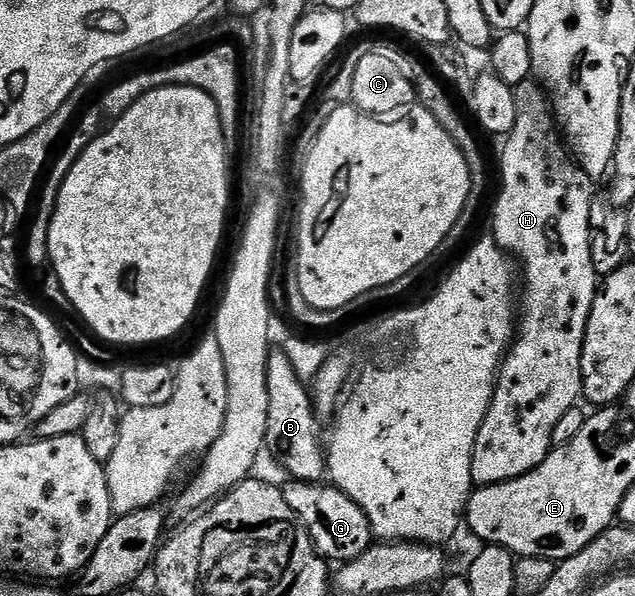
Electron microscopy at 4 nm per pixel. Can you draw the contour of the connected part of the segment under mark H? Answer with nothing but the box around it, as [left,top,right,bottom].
[472,78,600,486]

